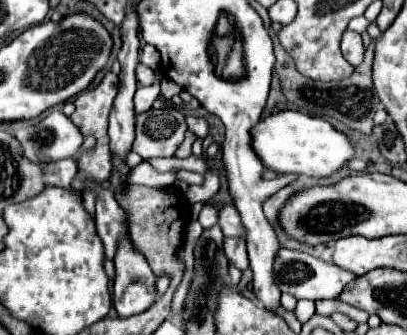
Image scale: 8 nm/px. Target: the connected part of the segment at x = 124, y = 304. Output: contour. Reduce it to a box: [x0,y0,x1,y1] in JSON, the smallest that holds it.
[112,236,156,318]

